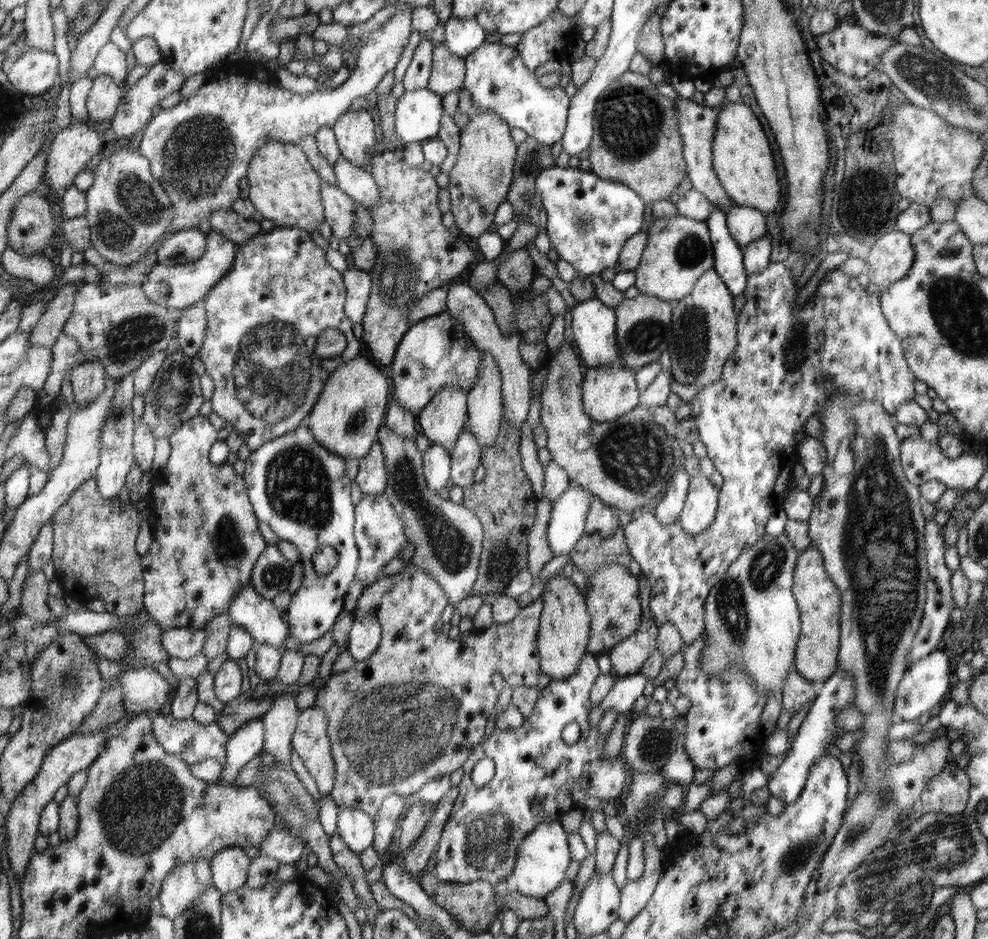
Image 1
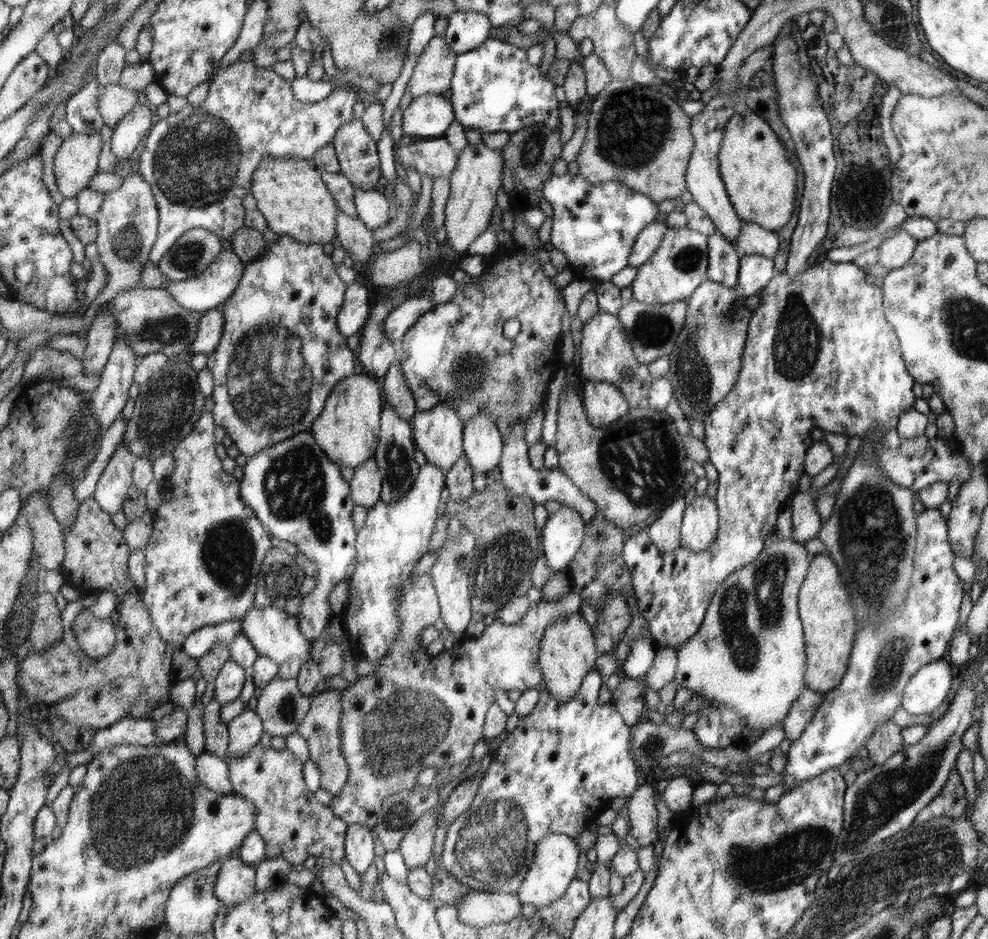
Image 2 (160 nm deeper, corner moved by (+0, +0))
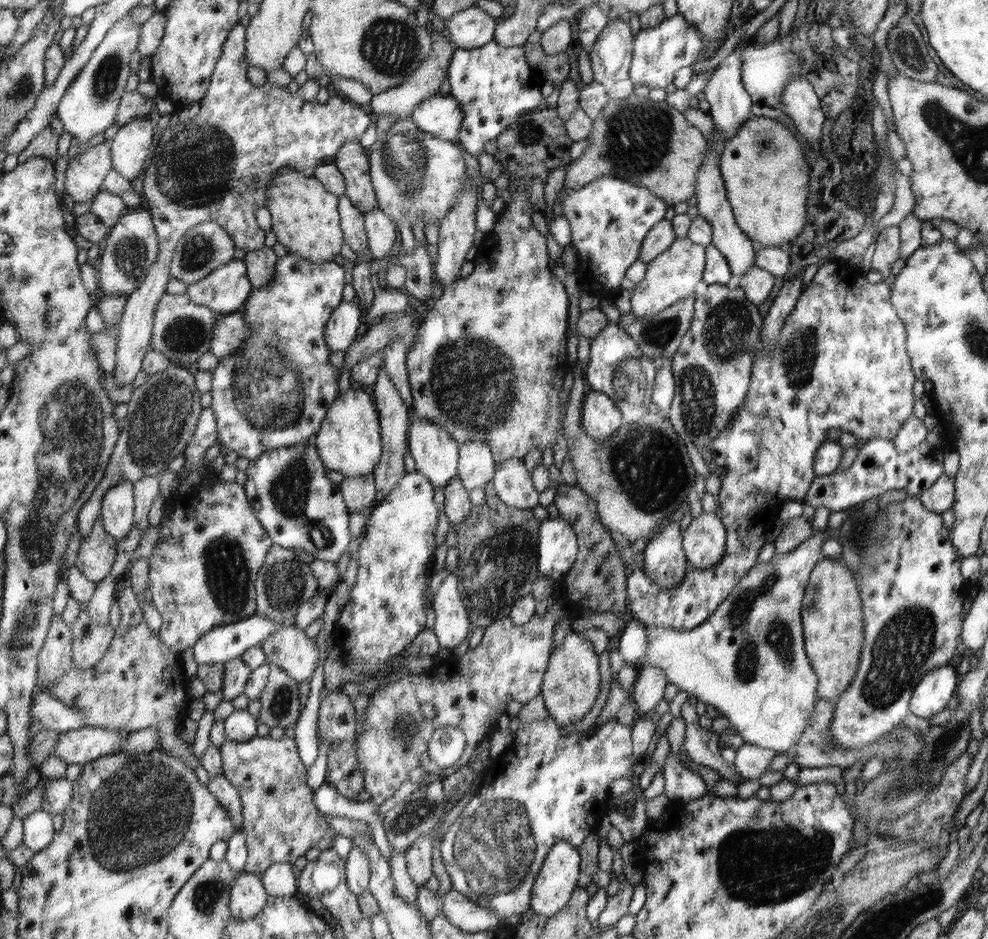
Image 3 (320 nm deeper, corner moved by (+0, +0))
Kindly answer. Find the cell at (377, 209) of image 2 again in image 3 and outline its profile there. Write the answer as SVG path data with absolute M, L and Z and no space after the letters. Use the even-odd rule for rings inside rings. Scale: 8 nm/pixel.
M374 208L363 216L370 256L374 259L390 257L398 242L394 222L380 208Z

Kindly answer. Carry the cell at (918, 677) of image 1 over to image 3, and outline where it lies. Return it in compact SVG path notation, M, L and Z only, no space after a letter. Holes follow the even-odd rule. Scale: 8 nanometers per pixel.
M954 663L932 670L930 673L924 675L919 685L916 686L914 694L912 694L910 703L911 714L929 720L932 716L945 710L948 702L955 697L959 678L960 674Z

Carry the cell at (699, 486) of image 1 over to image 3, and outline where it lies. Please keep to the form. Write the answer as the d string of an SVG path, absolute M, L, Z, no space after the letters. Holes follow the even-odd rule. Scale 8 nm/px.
M703 512L682 533L682 546L693 568L713 568L727 552L728 530L714 512Z

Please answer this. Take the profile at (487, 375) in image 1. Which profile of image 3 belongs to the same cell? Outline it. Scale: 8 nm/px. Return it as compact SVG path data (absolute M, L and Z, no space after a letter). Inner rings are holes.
M473 440L459 446L458 466L458 476L468 492L476 488L483 489L495 474L492 451L483 440Z

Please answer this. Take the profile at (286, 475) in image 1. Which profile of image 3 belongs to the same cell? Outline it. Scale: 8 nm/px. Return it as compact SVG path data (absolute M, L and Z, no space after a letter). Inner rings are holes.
M301 442L296 446L274 449L251 460L244 485L256 518L271 535L272 542L282 548L304 550L321 561L337 563L346 552L350 538L348 509L338 483L326 476L315 446Z

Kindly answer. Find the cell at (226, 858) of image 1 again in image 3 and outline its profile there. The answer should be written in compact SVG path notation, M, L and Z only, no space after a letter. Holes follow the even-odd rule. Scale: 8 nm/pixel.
M239 871L231 888L231 914L238 920L250 920L265 908L269 894L260 875Z

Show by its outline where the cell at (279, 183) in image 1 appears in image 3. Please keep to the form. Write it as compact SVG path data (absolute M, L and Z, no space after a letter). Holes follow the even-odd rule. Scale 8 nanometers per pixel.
M285 166L279 169L277 176L273 178L271 184L268 184L266 195L266 208L272 215L272 232L276 235L277 242L286 246L290 253L296 253L298 257L310 263L334 261L334 257L341 254L344 236L340 228L338 197L328 191L318 178L300 174L295 168Z

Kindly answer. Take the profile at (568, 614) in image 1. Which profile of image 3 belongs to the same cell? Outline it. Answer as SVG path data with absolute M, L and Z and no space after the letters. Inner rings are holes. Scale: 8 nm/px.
M572 632L567 635L562 645L552 650L550 664L543 678L544 703L550 717L566 727L583 720L590 713L594 703L600 694L600 672L598 654L594 651L592 643L580 635L580 632Z

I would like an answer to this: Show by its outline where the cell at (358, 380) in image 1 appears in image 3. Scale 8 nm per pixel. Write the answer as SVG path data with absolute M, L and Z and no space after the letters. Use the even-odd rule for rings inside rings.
M350 387L344 395L338 396L316 433L315 447L327 469L331 469L346 478L373 475L383 454L382 428L378 426L378 413L375 402L362 388Z

